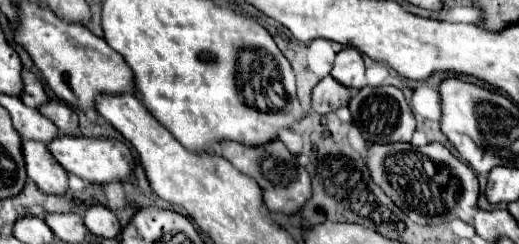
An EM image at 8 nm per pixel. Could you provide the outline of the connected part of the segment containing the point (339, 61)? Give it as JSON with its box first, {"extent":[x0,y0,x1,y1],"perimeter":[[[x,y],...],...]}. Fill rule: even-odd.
{"extent":[330,48,368,90],"perimeter":[[[344,48],[342,52],[336,54],[336,62],[330,74],[336,82],[340,82],[346,88],[360,90],[368,84],[364,76],[364,60],[360,52],[354,48]]]}

